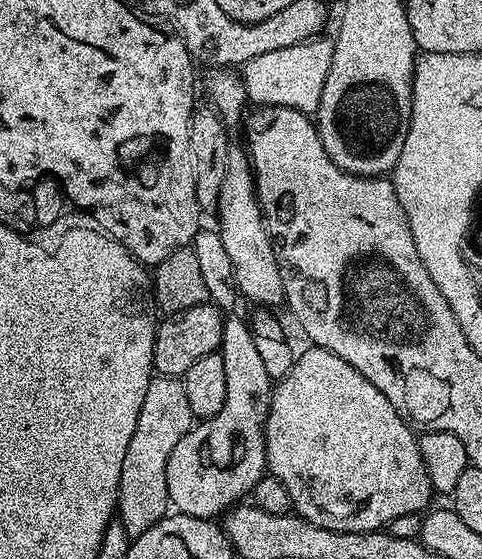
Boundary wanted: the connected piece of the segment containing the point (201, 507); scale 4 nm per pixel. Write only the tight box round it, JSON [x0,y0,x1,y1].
[166,313,274,520]

